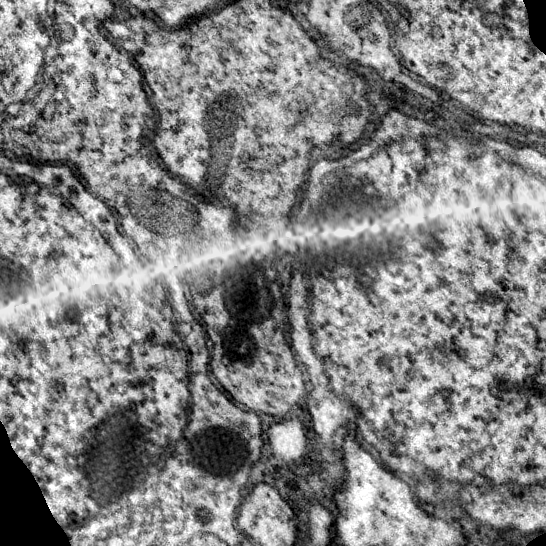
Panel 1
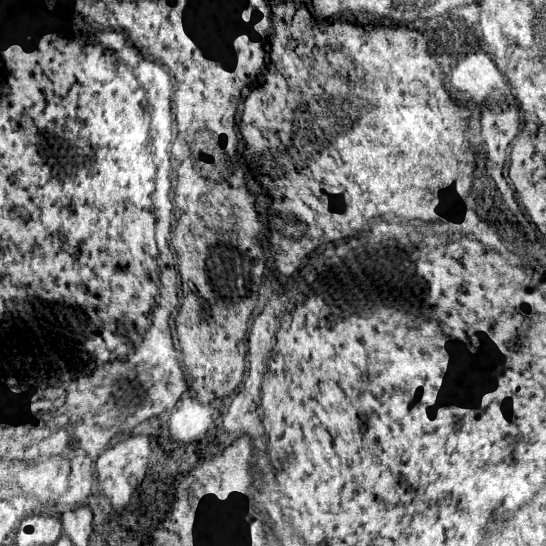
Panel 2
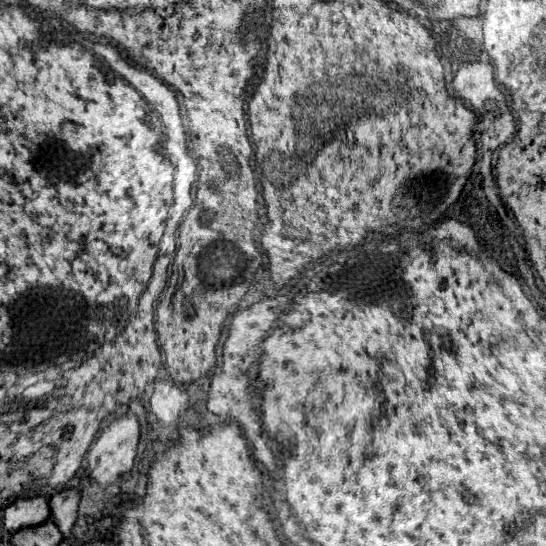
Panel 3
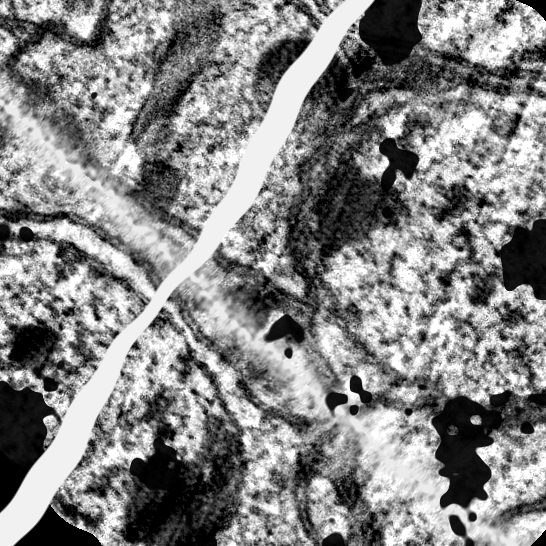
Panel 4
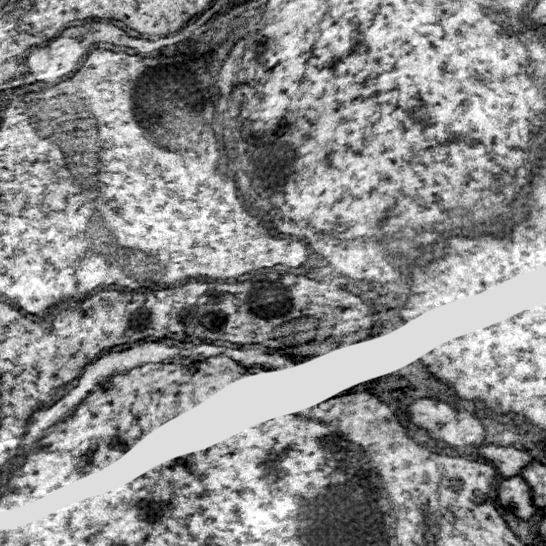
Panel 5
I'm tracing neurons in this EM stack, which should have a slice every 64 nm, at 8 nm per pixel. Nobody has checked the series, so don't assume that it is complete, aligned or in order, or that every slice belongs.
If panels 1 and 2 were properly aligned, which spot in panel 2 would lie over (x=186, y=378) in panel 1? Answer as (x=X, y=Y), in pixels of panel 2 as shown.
(x=147, y=317)

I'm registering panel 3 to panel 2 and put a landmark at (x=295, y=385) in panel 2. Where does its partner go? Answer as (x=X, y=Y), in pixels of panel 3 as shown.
(x=301, y=365)

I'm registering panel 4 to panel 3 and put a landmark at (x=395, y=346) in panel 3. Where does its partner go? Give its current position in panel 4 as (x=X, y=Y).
(x=425, y=250)

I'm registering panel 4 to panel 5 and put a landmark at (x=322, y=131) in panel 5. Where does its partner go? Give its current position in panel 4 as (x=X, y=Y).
(x=402, y=232)

